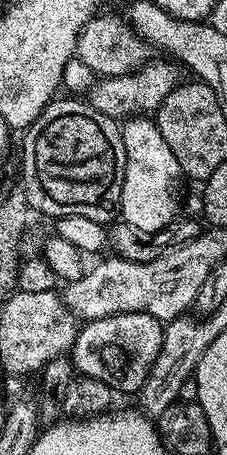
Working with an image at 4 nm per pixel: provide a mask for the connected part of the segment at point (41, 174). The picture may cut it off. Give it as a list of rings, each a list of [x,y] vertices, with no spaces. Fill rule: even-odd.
[[[54,99],[35,118],[32,126],[24,129],[25,141],[21,144],[21,184],[25,187],[23,189],[25,201],[34,213],[42,212],[51,218],[78,215],[100,222],[112,221],[113,214],[115,216],[119,208],[125,176],[122,129],[114,117],[95,110],[84,99],[65,99],[69,100]]]

